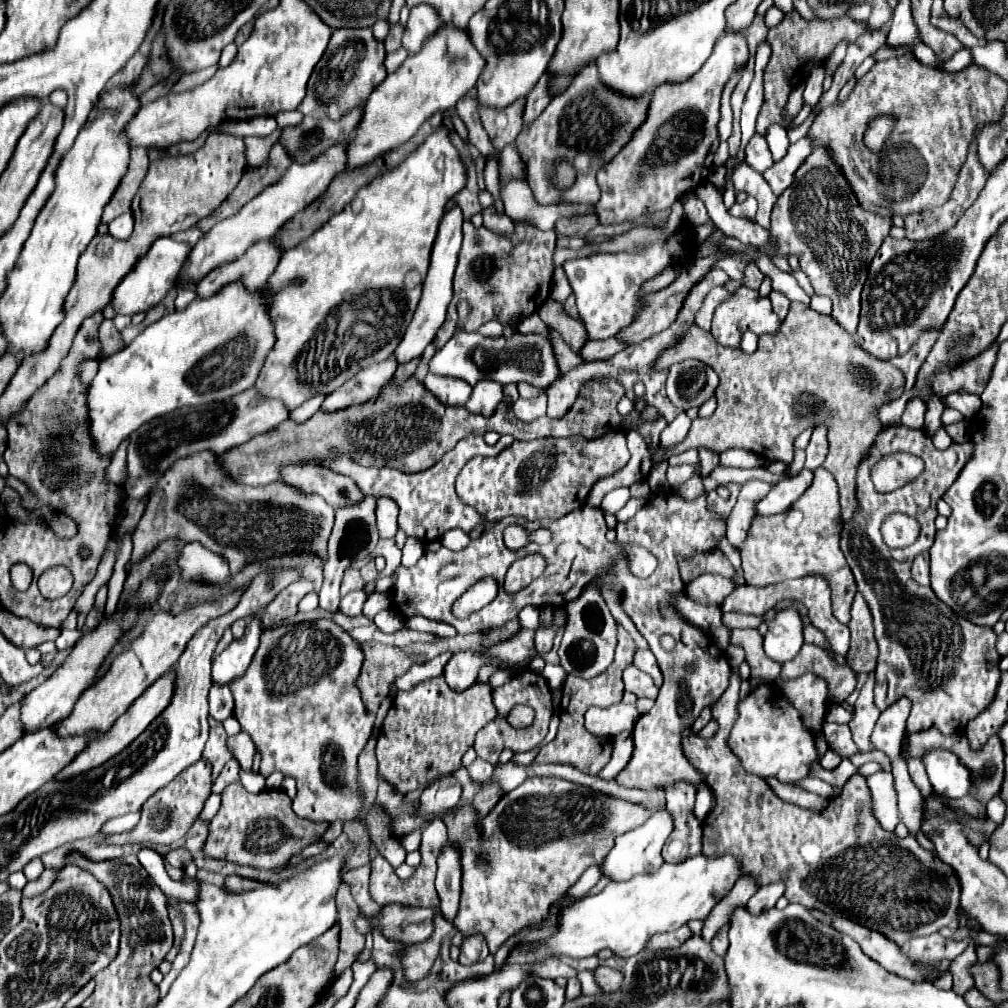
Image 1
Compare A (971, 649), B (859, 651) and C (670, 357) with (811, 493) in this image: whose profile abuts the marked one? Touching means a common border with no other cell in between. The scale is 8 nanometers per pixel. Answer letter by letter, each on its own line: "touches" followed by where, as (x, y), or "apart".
A: touches (846, 559)
B: touches (851, 607)
C: touches (838, 492)

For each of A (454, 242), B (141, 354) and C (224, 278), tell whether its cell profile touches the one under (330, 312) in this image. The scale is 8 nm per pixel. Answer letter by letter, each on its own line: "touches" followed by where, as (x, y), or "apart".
A: touches (422, 284)
B: touches (273, 332)
C: touches (273, 271)

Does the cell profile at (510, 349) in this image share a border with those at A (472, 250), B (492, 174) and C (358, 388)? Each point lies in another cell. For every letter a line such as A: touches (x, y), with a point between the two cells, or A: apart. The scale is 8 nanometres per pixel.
A: touches (449, 339)
B: apart
C: apart

